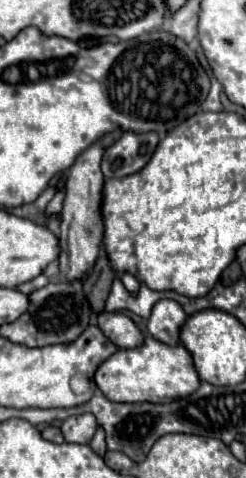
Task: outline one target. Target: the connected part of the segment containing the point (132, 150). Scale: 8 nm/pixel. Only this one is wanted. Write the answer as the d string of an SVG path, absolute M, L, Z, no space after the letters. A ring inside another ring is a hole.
M131 131L123 133L121 139L115 141L103 153L103 161L101 161L103 175L111 179L111 177L127 177L131 173L141 171L155 153L157 143L159 143L159 135L153 131L143 135Z

